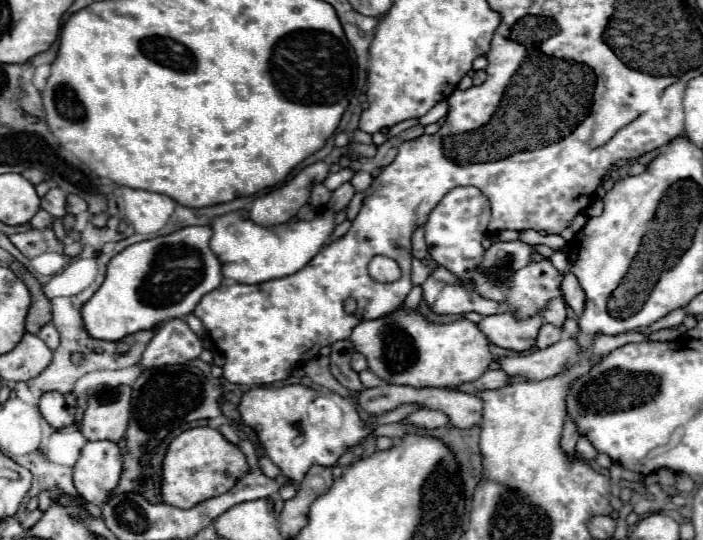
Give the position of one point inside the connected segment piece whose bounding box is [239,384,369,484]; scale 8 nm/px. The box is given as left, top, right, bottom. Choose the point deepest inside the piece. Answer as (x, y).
(279, 417)

